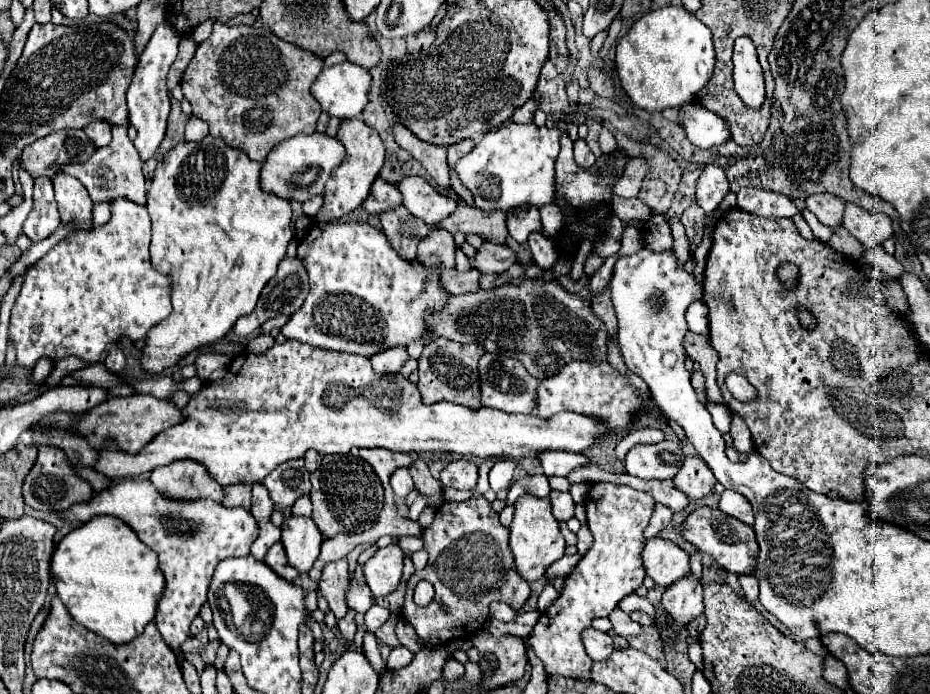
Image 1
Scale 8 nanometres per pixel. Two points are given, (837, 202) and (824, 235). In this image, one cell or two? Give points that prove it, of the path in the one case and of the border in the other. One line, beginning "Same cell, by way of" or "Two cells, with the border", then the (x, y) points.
Two cells, with the border (807, 208), (817, 216), (817, 219), (823, 225), (834, 228)

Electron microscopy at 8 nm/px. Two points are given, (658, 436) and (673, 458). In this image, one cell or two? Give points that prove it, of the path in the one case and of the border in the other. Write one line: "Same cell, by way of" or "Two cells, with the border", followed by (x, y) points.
Two cells, with the border (623, 464), (627, 453), (635, 445), (639, 445), (639, 443), (655, 445), (665, 440)

